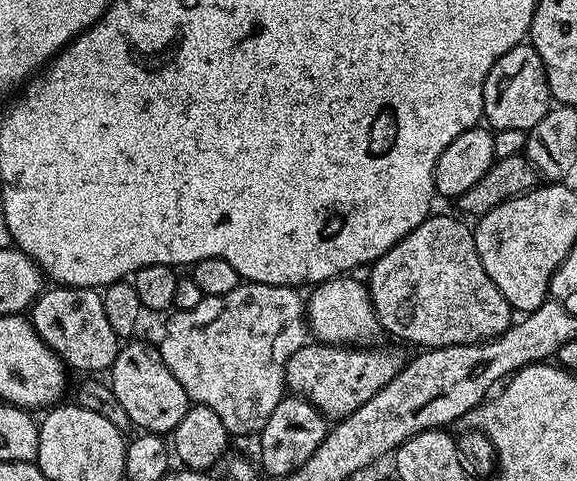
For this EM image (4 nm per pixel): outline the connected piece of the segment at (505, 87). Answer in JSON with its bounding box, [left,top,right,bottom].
[482,44,552,131]

